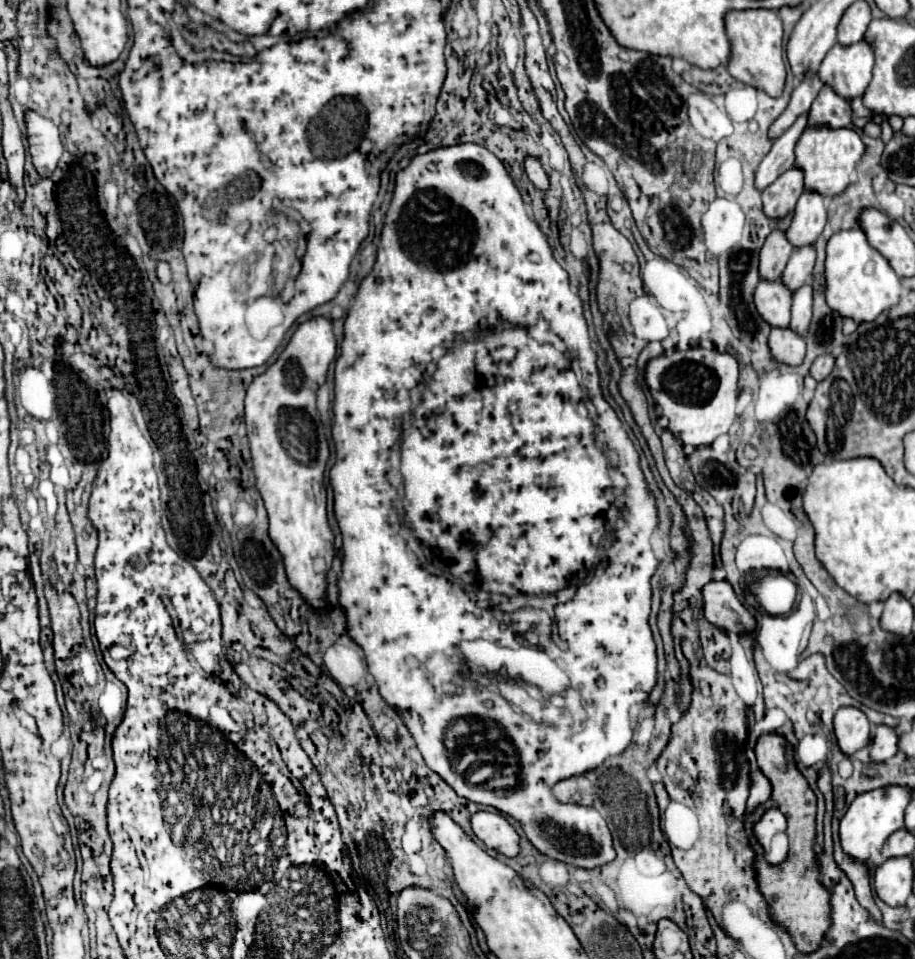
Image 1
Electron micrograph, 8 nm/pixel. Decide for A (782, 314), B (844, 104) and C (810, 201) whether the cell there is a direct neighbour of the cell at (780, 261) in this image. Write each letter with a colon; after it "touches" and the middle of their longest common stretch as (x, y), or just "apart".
A: touches (769, 279)
B: apart
C: touches (788, 238)

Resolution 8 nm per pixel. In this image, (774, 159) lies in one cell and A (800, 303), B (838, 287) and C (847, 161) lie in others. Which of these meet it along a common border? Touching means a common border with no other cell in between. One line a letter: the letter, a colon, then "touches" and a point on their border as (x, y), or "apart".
A: apart
B: apart
C: touches (796, 145)

